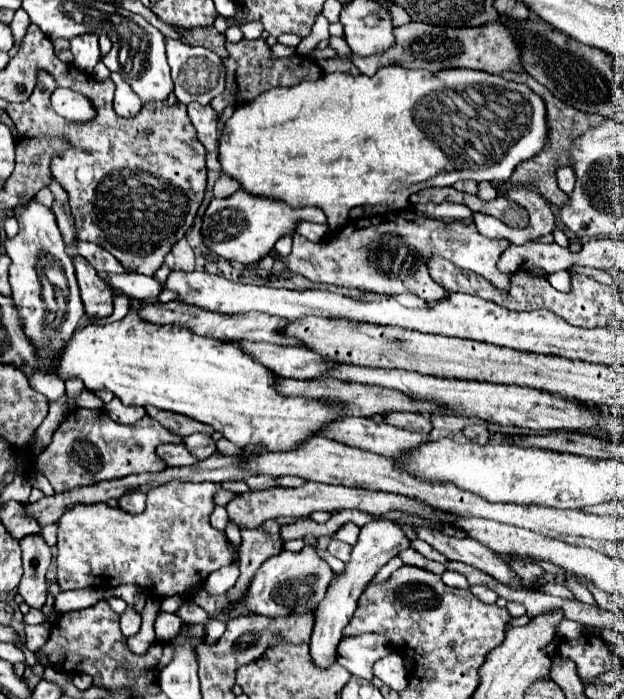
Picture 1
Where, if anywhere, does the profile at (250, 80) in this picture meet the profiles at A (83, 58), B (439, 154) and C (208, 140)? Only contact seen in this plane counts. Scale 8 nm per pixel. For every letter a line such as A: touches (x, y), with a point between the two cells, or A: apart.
A: apart
B: touches (280, 86)
C: touches (214, 109)

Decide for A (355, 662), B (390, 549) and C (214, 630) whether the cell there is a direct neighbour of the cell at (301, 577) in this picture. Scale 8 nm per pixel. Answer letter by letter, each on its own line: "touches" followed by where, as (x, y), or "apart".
A: apart
B: touches (325, 592)
C: touches (219, 619)

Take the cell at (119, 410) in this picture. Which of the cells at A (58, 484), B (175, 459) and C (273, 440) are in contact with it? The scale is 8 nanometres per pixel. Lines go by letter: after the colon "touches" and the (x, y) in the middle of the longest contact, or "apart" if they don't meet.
A: touches (118, 421)
B: apart
C: touches (128, 405)

